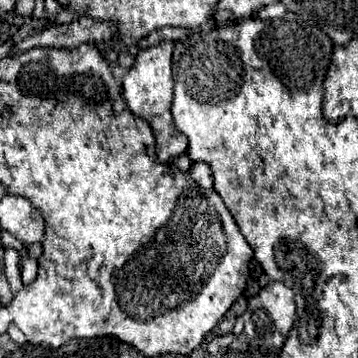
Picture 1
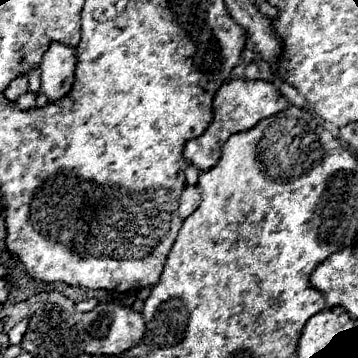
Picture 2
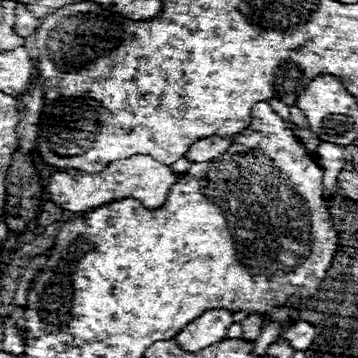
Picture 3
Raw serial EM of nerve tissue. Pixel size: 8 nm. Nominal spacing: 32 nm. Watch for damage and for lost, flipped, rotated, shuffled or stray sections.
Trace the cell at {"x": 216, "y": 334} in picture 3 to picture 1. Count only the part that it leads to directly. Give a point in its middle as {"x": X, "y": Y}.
{"x": 15, "y": 212}

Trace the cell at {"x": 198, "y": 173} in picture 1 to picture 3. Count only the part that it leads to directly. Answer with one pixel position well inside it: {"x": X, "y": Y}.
{"x": 207, "y": 148}

